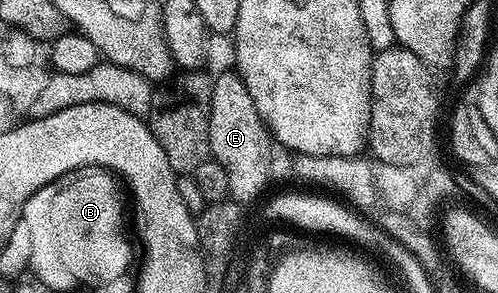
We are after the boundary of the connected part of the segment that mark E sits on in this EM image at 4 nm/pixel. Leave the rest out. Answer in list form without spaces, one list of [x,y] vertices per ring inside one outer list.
[[[237,71],[223,73],[219,78],[216,76],[212,80],[212,103],[208,123],[210,156],[217,163],[221,163],[221,167],[225,167],[225,176],[229,179],[230,200],[240,203],[255,200],[258,202],[264,196],[263,188],[266,187],[267,180],[271,177],[271,145],[273,146],[273,138],[271,130],[267,128],[266,123],[261,119],[257,106],[253,104],[253,99],[249,99],[249,87],[245,87],[245,83]]]

